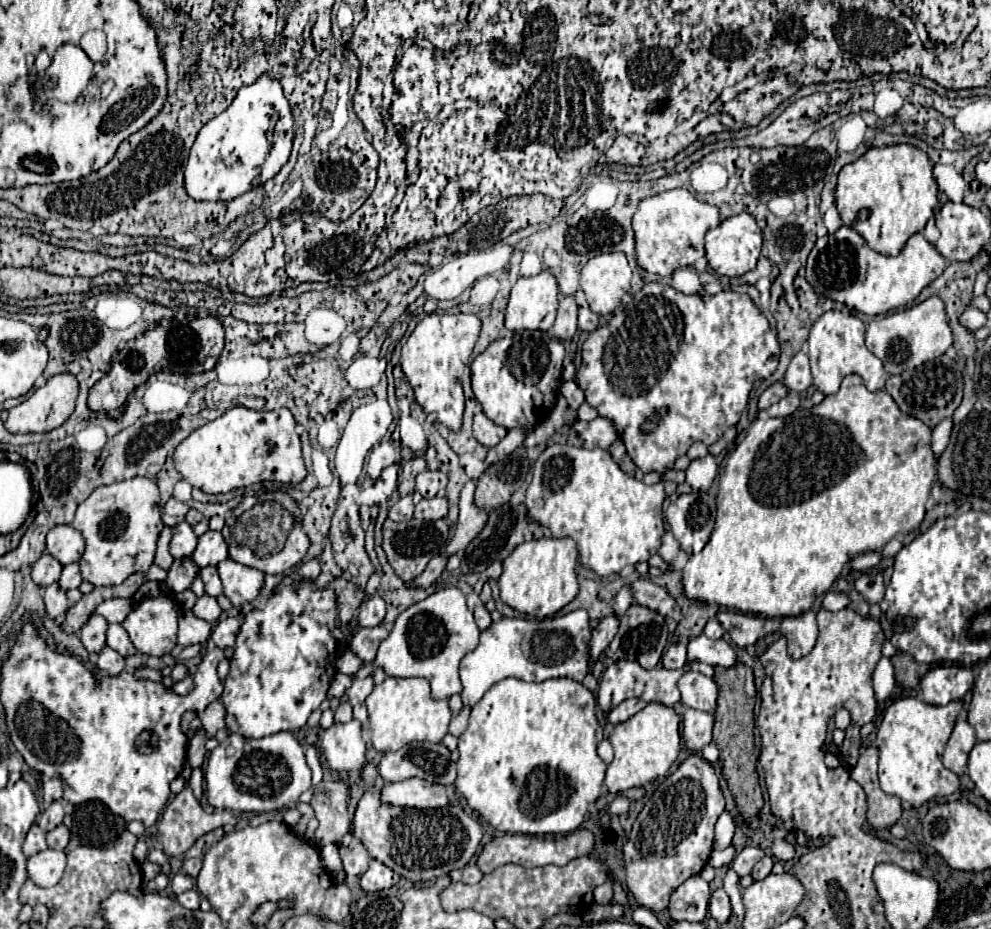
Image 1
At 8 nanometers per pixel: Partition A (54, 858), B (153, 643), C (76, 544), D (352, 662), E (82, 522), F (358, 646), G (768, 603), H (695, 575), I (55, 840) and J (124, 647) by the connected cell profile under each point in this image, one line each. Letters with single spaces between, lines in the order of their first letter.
A
B
C
D
E
F
G H
I
J

